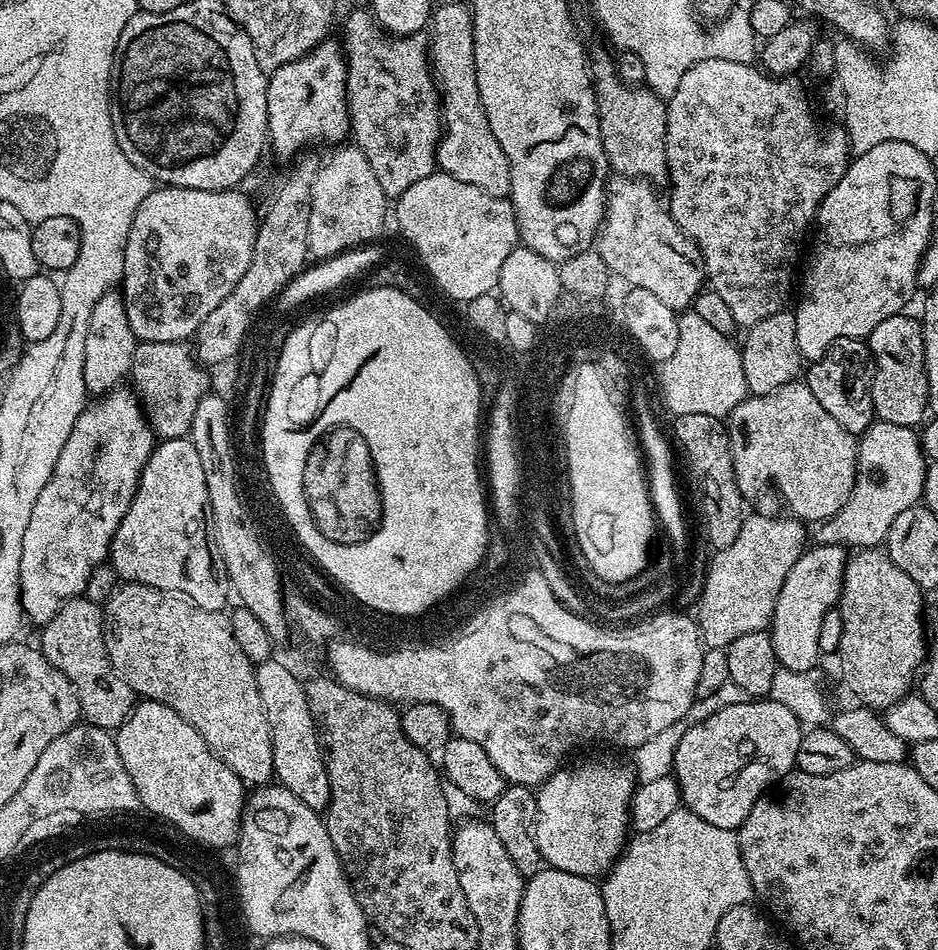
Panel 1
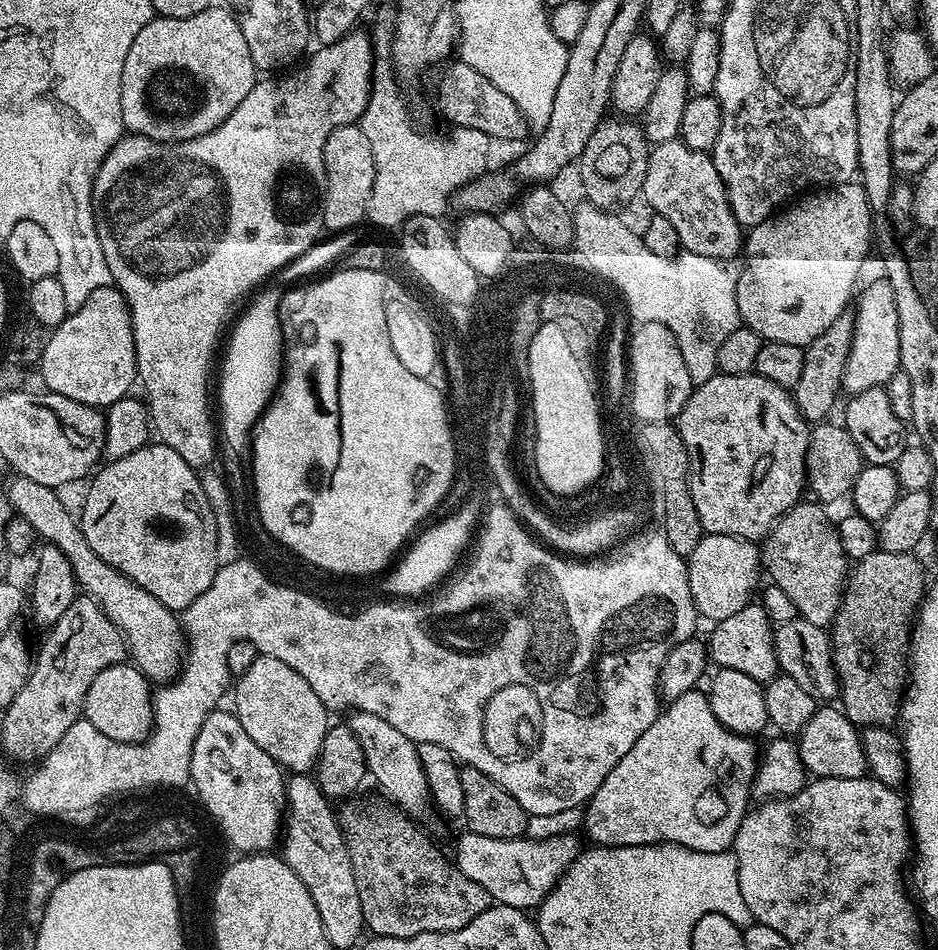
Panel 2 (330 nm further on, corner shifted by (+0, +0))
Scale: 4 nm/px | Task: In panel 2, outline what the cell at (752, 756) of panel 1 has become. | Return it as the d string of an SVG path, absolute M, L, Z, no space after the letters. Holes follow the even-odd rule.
M691 691L682 694L682 698L667 701L666 707L652 723L650 730L646 730L646 734L642 734L642 738L638 738L638 742L634 742L630 754L626 754L626 758L622 758L622 762L618 762L618 766L614 766L614 770L610 770L610 774L606 774L602 786L598 786L596 793L588 799L584 808L583 831L588 831L588 836L592 839L589 841L593 845L602 848L642 846L643 844L677 844L705 854L727 853L738 834L738 826L742 822L742 818L750 811L748 800L750 801L752 796L752 783L756 777L758 763L758 744L756 748L756 743L757 741L751 736L740 736L737 732L726 730L726 726L722 726L722 722L718 722L718 718L714 718L714 710L710 710L707 695Z

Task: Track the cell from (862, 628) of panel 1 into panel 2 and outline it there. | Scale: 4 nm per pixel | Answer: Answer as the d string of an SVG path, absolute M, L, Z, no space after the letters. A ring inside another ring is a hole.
M801 502L777 520L762 540L762 568L767 579L777 584L794 602L799 619L827 629L840 608L844 585L848 582L850 561L844 553L836 524L828 521L821 505Z

